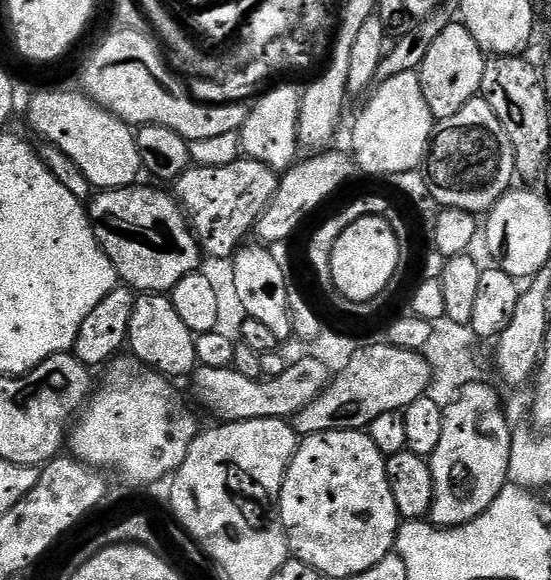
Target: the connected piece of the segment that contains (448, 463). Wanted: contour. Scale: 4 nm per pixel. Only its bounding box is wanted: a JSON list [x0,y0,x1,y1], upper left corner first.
[427,382,513,528]

